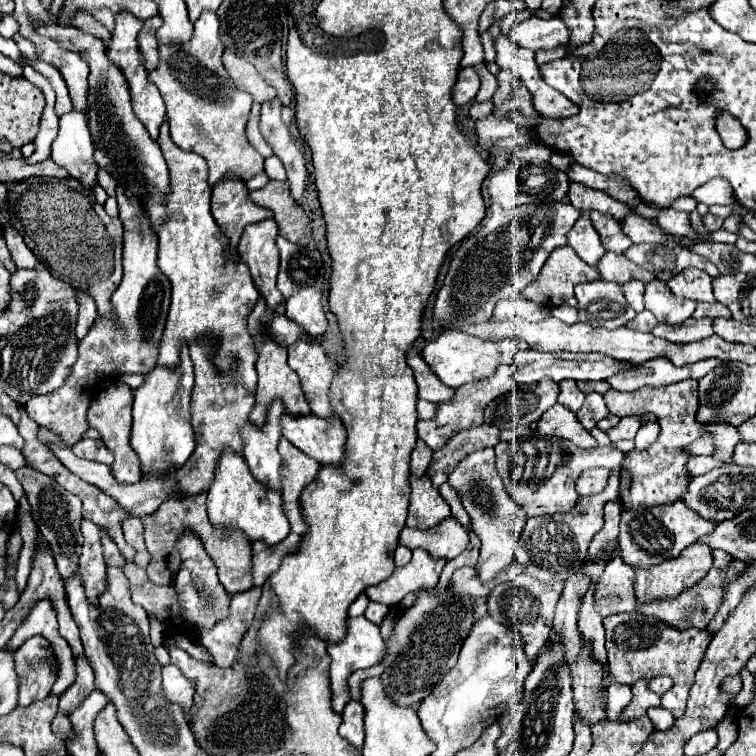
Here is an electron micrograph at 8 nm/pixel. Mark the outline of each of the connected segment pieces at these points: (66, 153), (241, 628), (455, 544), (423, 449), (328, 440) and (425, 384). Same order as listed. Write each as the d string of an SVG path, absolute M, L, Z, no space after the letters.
M72 110L60 118L60 132L52 144L52 156L58 166L66 168L84 188L92 190L98 180L98 164L94 160L94 144L88 122L82 112Z
M256 586L250 588L248 592L238 592L236 596L232 596L230 618L218 622L210 630L202 630L188 624L194 642L208 648L208 652L214 656L216 666L224 666L224 668L232 666L238 652L238 644L242 636L248 632L248 628L252 626L260 596L262 596L262 588Z
M450 516L448 520L442 520L436 524L436 528L428 530L412 530L404 526L400 532L400 544L414 550L424 548L434 558L456 558L466 546L468 546L468 532L460 522Z
M418 440L416 448L412 452L412 474L414 476L424 476L430 462L432 462L432 450L422 440Z
M286 412L280 418L280 432L296 448L320 464L340 464L344 456L346 428L336 414L322 420L312 414L294 418L290 412Z
M414 352L408 354L408 366L414 372L420 400L428 400L428 402L452 400L456 390L448 388L444 382L440 382L440 378L428 368L428 364L424 364L424 358L420 354L414 354Z

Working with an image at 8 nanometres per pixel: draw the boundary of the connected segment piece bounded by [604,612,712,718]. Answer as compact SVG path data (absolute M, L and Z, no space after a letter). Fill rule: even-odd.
M640 612L632 614L614 614L604 618L606 628L606 652L608 652L608 668L616 682L634 684L642 678L652 678L654 674L666 674L674 680L674 686L661 698L661 706L672 712L674 718L684 716L686 700L690 686L694 682L694 674L704 658L704 652L712 640L708 630L676 630L668 628L662 620L654 620L654 616L644 616Z

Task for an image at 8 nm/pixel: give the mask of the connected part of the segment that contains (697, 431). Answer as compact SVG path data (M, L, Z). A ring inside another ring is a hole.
M682 380L670 386L660 386L660 388L640 388L636 392L618 392L618 390L608 390L604 394L606 406L610 414L616 414L618 418L624 416L640 416L646 412L652 412L658 416L660 422L660 436L658 440L646 450L633 450L624 456L622 472L620 472L620 502L624 508L652 508L660 504L670 504L680 500L684 492L688 490L688 460L690 454L684 452L684 446L692 444L696 438L702 434L712 434L714 436L714 458L728 464L732 460L734 446L740 442L738 428L716 422L716 424L700 424L696 420L698 412L698 384L696 380Z

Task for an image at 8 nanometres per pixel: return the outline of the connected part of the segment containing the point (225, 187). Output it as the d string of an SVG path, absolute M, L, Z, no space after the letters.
M228 176L228 180L220 180L220 184L212 188L212 216L230 238L230 246L236 248L244 228L272 218L272 210L262 208L248 198L244 180L232 180L232 176Z

